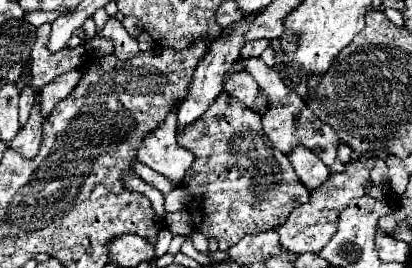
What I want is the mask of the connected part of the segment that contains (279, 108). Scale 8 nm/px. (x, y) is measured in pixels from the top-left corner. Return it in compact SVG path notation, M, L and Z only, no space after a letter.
M244 59L244 71L252 75L252 79L260 85L260 89L266 93L268 97L268 111L262 117L262 125L264 125L264 133L268 135L268 139L274 143L276 149L280 149L282 153L288 153L292 147L296 145L304 145L308 147L316 157L320 157L330 171L340 171L344 169L344 163L340 163L336 159L336 149L338 149L338 137L336 131L322 123L300 99L300 95L294 89L288 89L282 81L282 77L278 75L276 69L270 69L262 59Z

